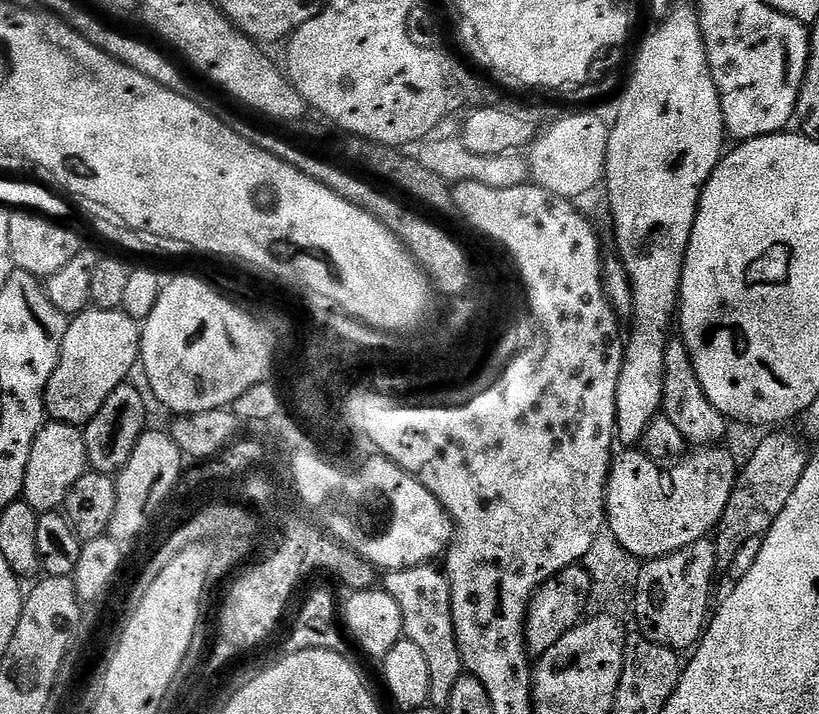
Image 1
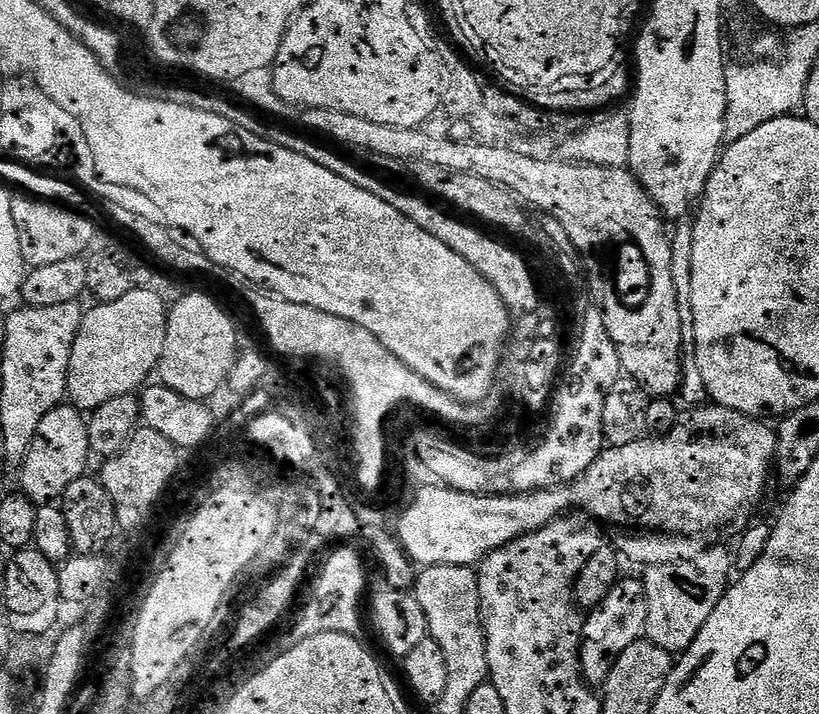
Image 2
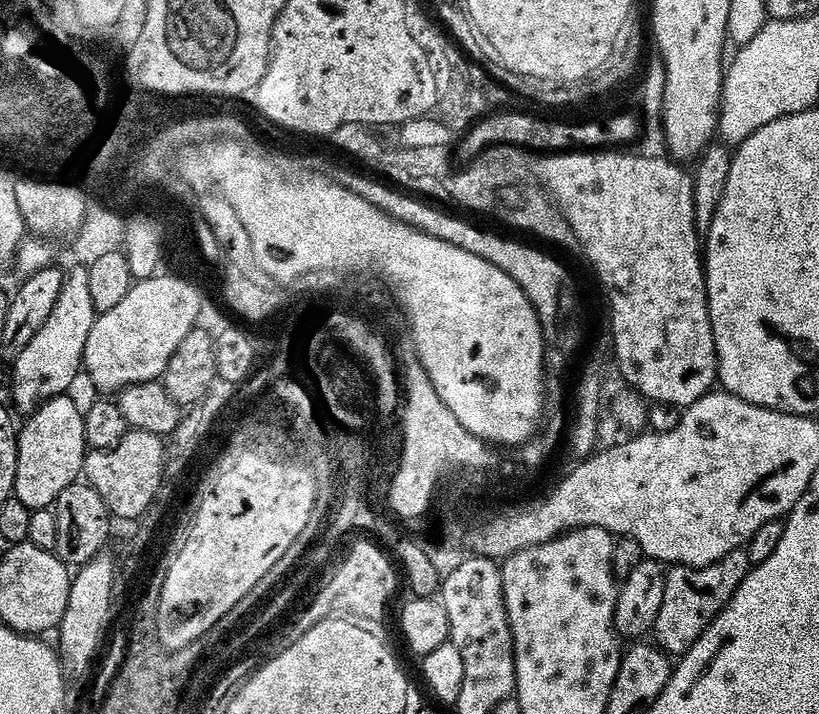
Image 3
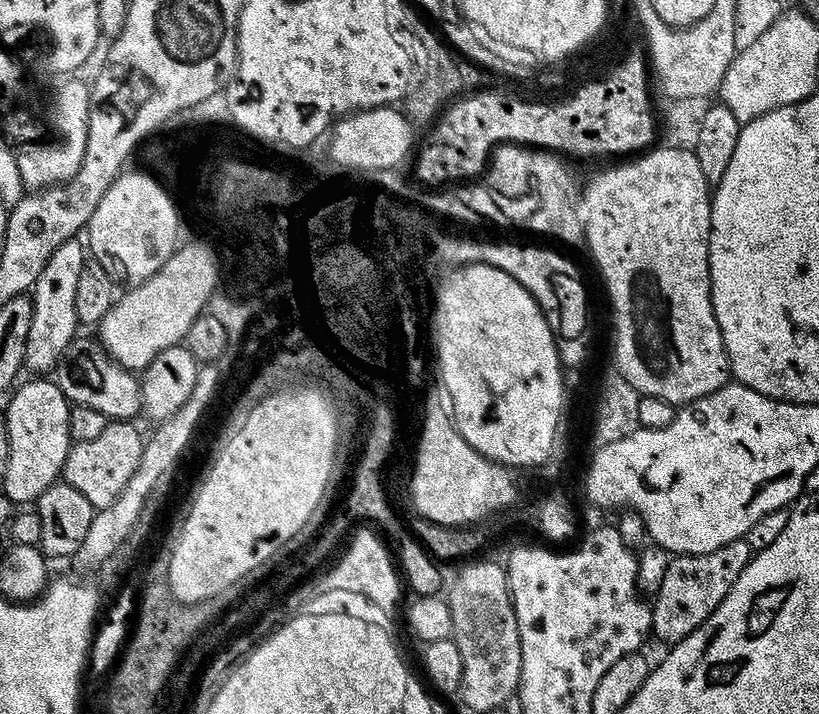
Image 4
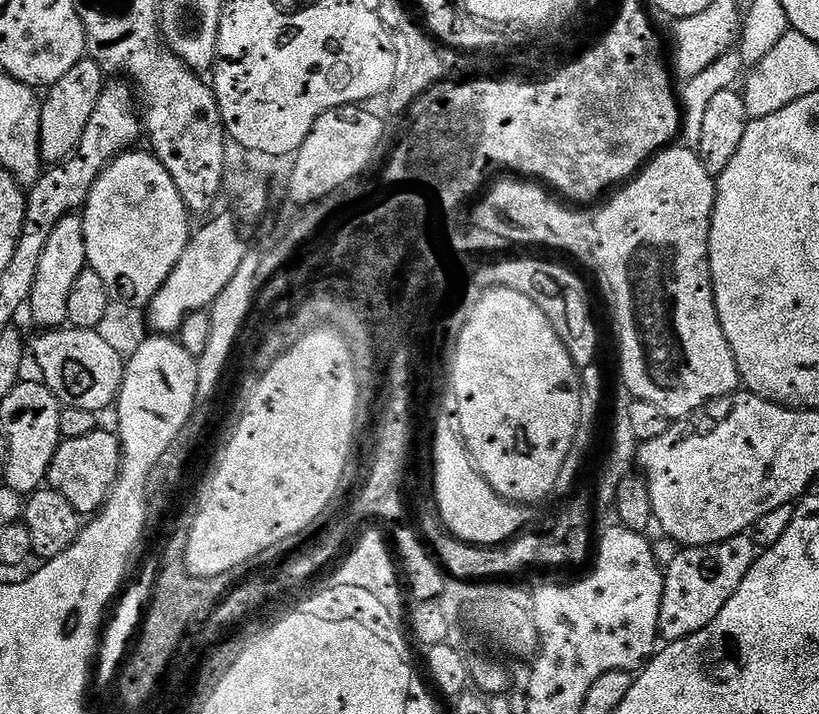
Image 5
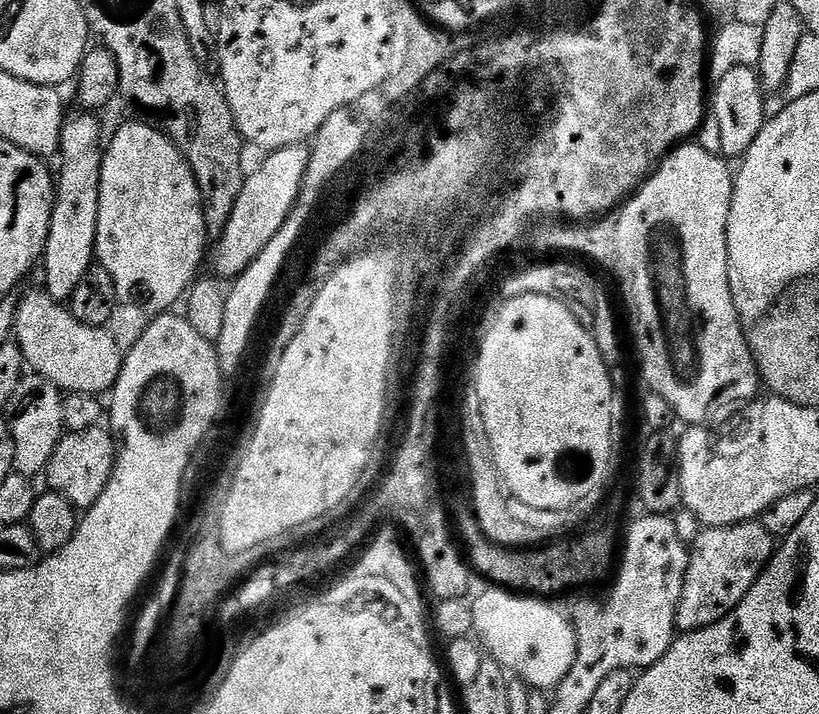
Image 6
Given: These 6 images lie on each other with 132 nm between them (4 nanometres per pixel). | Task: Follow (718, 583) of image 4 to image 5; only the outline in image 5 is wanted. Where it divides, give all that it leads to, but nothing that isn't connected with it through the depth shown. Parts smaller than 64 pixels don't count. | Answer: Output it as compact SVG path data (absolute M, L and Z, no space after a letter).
M741 534L723 540L720 544L709 544L707 548L689 548L677 551L674 559L668 561L664 574L664 593L662 594L662 610L660 611L660 635L659 639L664 642L684 640L687 636L693 636L709 624L730 602L730 598L742 586L746 574L756 565L758 551L756 544L751 540L751 535Z

